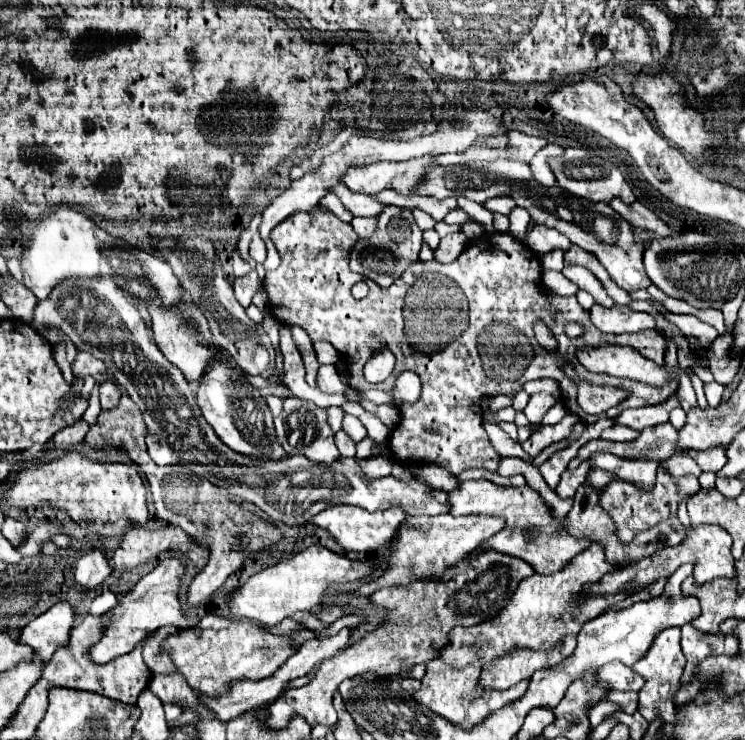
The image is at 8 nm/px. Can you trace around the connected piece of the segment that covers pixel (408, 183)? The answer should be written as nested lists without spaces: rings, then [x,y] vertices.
[[[429,157],[413,159],[405,163],[371,163],[363,167],[351,167],[341,177],[343,183],[353,193],[379,193],[383,189],[395,189],[403,195],[413,193],[415,183],[423,177],[425,169],[435,165]]]

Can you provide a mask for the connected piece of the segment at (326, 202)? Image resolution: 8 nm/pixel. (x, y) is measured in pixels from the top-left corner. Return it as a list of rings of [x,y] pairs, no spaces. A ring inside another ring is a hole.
[[[327,193],[323,199],[321,199],[321,203],[319,203],[325,211],[329,211],[329,213],[333,213],[333,215],[337,215],[341,221],[345,221],[345,223],[349,223],[351,219],[353,219],[353,215],[341,205],[341,201],[333,195],[333,193]]]

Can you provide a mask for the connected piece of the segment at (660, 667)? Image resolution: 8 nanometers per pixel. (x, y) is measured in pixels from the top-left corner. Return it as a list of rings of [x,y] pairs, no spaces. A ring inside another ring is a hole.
[[[679,627],[663,629],[655,637],[655,641],[653,641],[651,649],[645,653],[645,657],[641,657],[641,661],[637,661],[633,665],[633,671],[641,673],[645,677],[645,685],[639,691],[639,713],[647,721],[653,721],[653,719],[661,719],[665,723],[675,723],[677,721],[677,717],[675,717],[677,709],[675,709],[673,695],[681,685],[681,675],[683,675],[683,667],[685,667],[685,655],[681,651],[679,637],[681,637]]]

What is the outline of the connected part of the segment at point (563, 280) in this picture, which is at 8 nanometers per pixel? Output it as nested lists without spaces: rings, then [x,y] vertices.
[[[543,271],[543,277],[541,281],[545,283],[545,287],[553,289],[557,295],[575,295],[579,289],[577,285],[573,285],[573,281],[569,281],[563,273],[559,271]]]

